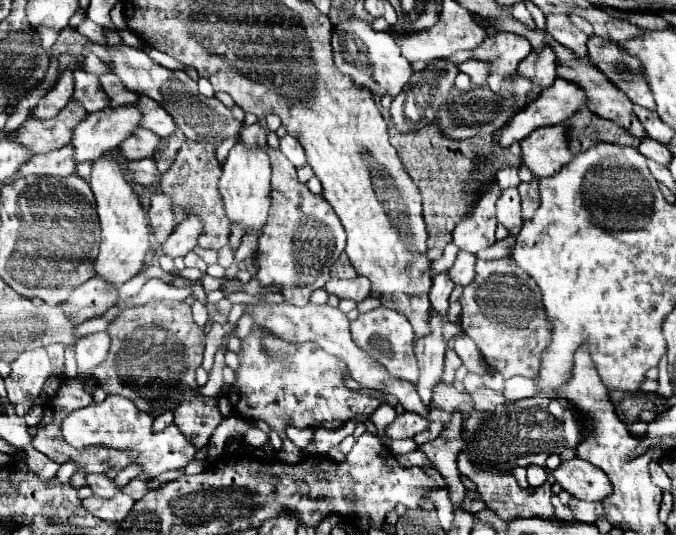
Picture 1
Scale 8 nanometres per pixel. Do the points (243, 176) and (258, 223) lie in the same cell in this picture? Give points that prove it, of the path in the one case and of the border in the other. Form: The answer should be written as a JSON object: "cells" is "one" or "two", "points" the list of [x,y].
{"cells":"one","points":[[247,203]]}

